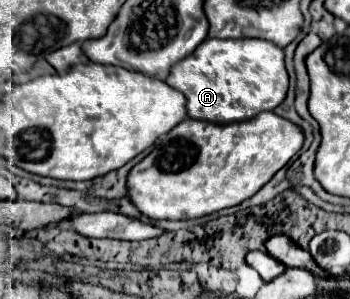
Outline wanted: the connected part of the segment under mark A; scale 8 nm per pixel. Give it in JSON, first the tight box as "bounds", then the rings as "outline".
{"bounds":[165,39,289,123],"outline":[[[205,39],[189,57],[181,59],[165,81],[169,87],[181,91],[187,99],[187,115],[191,119],[233,123],[255,117],[261,111],[273,111],[287,95],[289,75],[283,63],[283,49],[265,39]]]}

